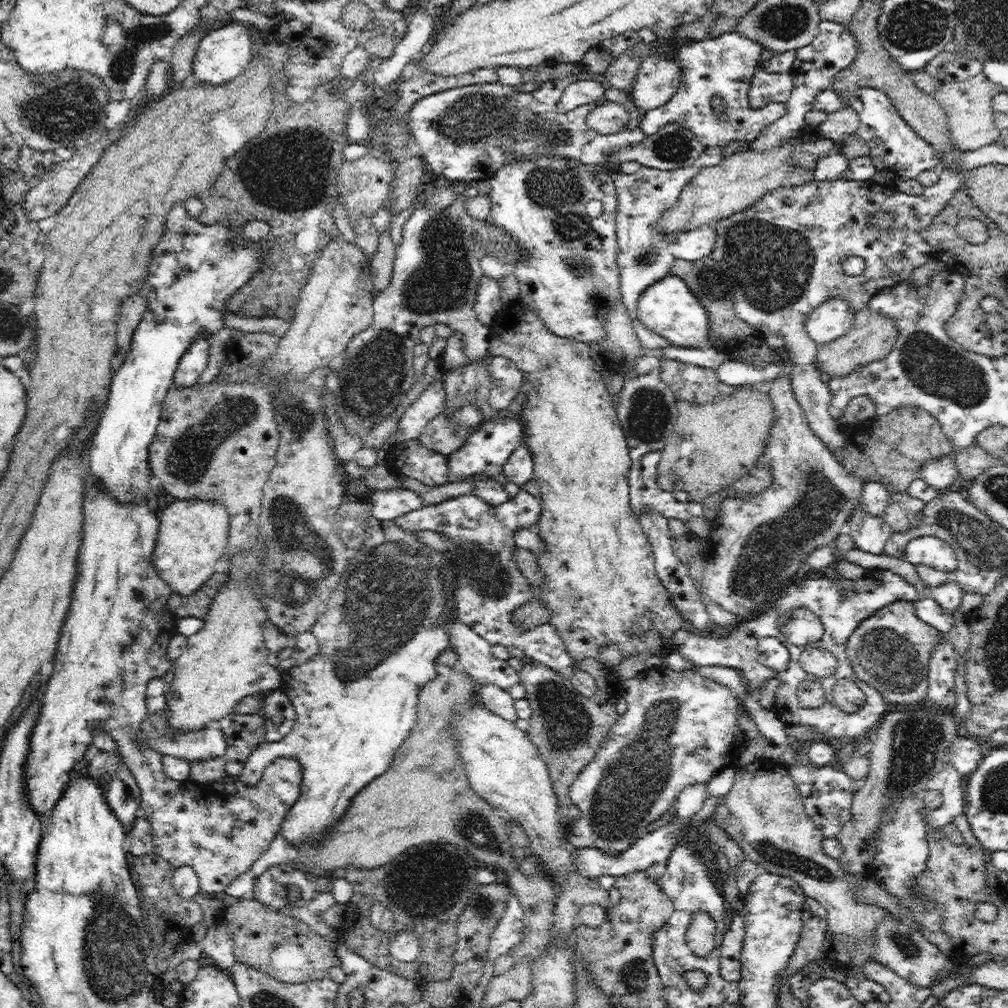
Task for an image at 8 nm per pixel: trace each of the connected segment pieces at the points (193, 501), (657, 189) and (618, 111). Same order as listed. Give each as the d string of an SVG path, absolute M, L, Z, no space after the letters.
M186 498L169 503L159 517L159 533L153 550L153 567L171 591L180 596L190 596L198 590L204 582L216 573L216 562L224 556L229 537L229 514L221 502L213 500L200 500L199 498Z
M708 146L693 162L692 166L676 170L658 170L640 165L634 174L626 174L618 170L611 172L613 183L617 190L618 206L616 208L616 240L617 265L619 266L619 286L622 294L621 302L626 306L627 314L633 321L634 331L641 345L647 350L674 346L674 343L659 336L650 328L642 325L638 320L638 300L657 280L670 274L674 262L686 259L700 260L711 257L716 244L717 227L715 223L706 223L700 228L689 231L678 230L664 234L653 227L653 223L660 219L666 210L673 208L682 188L702 167L718 164L724 157L724 146Z
M605 100L594 106L586 118L588 127L601 135L620 132L628 121L628 111L619 102Z

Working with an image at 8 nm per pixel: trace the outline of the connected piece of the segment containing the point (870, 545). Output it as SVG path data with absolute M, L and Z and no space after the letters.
M861 504L857 506L849 518L849 525L851 530L849 534L856 543L855 548L872 554L882 554L885 544L893 535L892 527L883 516L874 517L864 511Z

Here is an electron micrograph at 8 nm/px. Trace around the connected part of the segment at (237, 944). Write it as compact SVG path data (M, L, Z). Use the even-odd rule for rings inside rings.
M242 898L231 906L225 907L219 916L231 934L234 941L233 953L237 962L249 964L269 974L276 980L287 983L299 983L304 980L314 980L328 975L331 966L338 963L335 956L334 946L326 937L309 930L306 923L292 916L286 916L271 908L266 908L259 900Z

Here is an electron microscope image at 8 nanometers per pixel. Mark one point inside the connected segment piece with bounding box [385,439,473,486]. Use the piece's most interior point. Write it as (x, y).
(411, 459)

